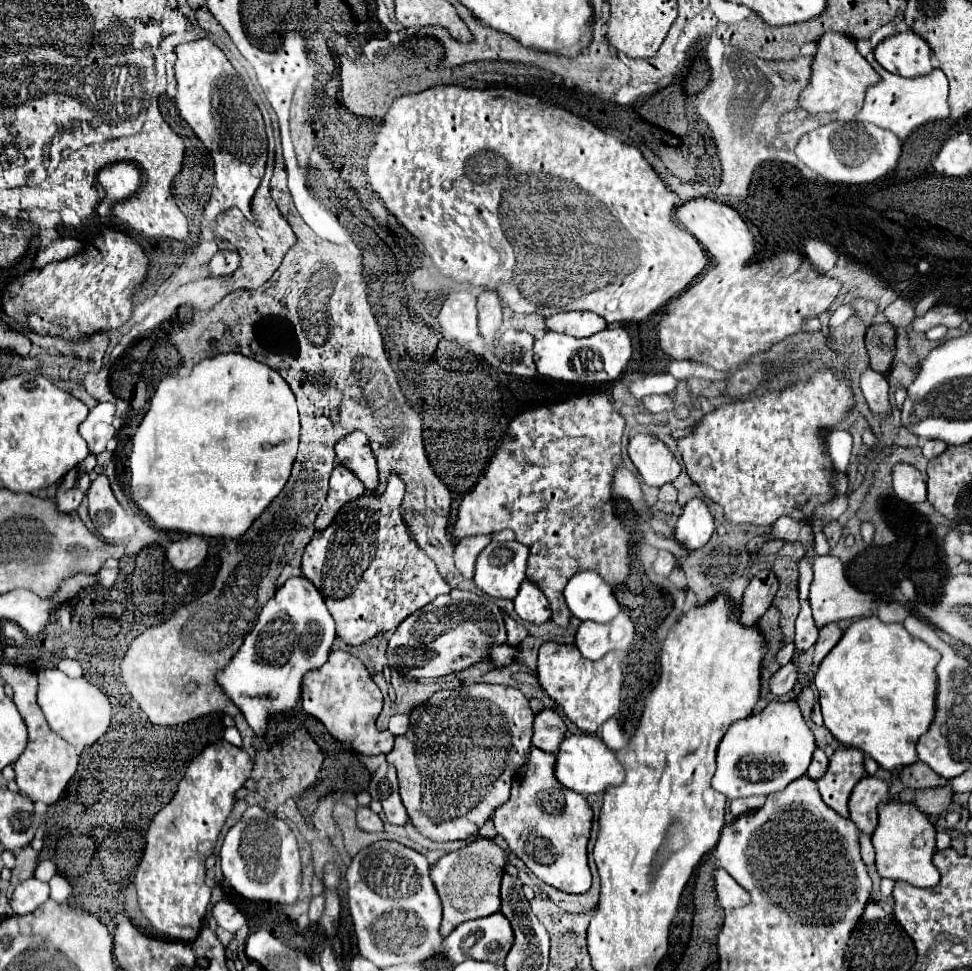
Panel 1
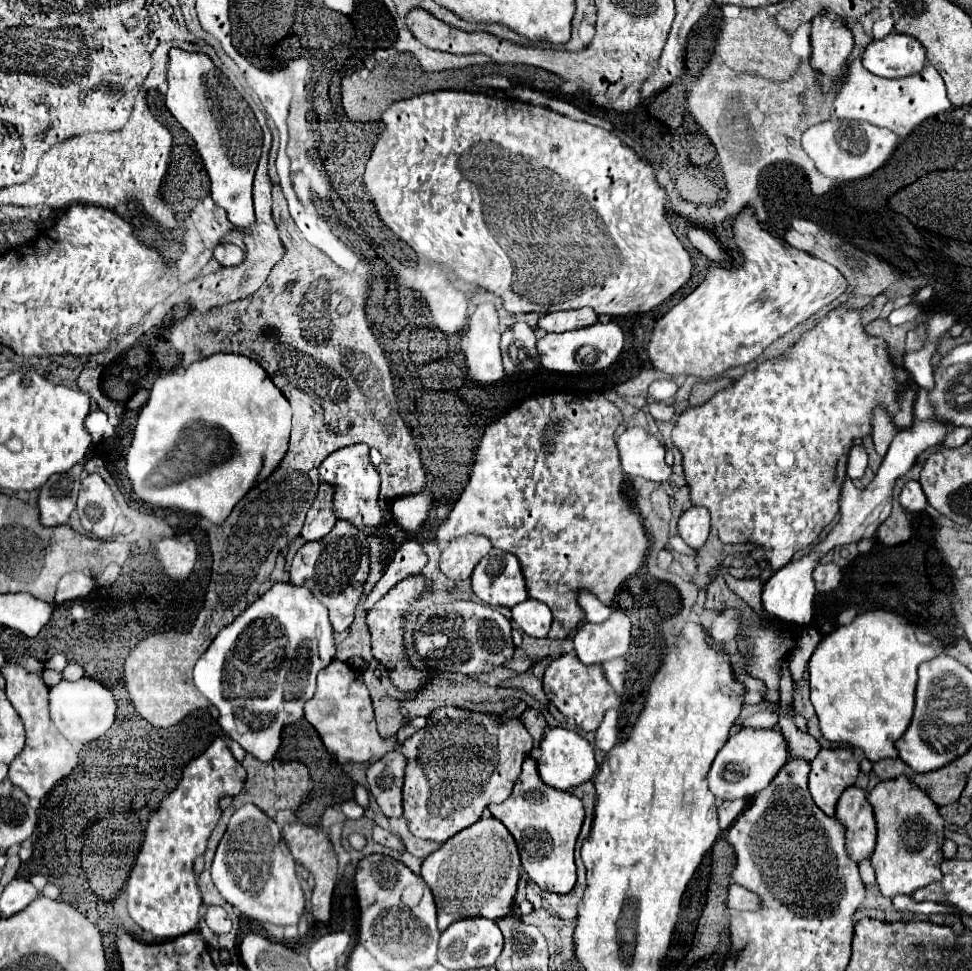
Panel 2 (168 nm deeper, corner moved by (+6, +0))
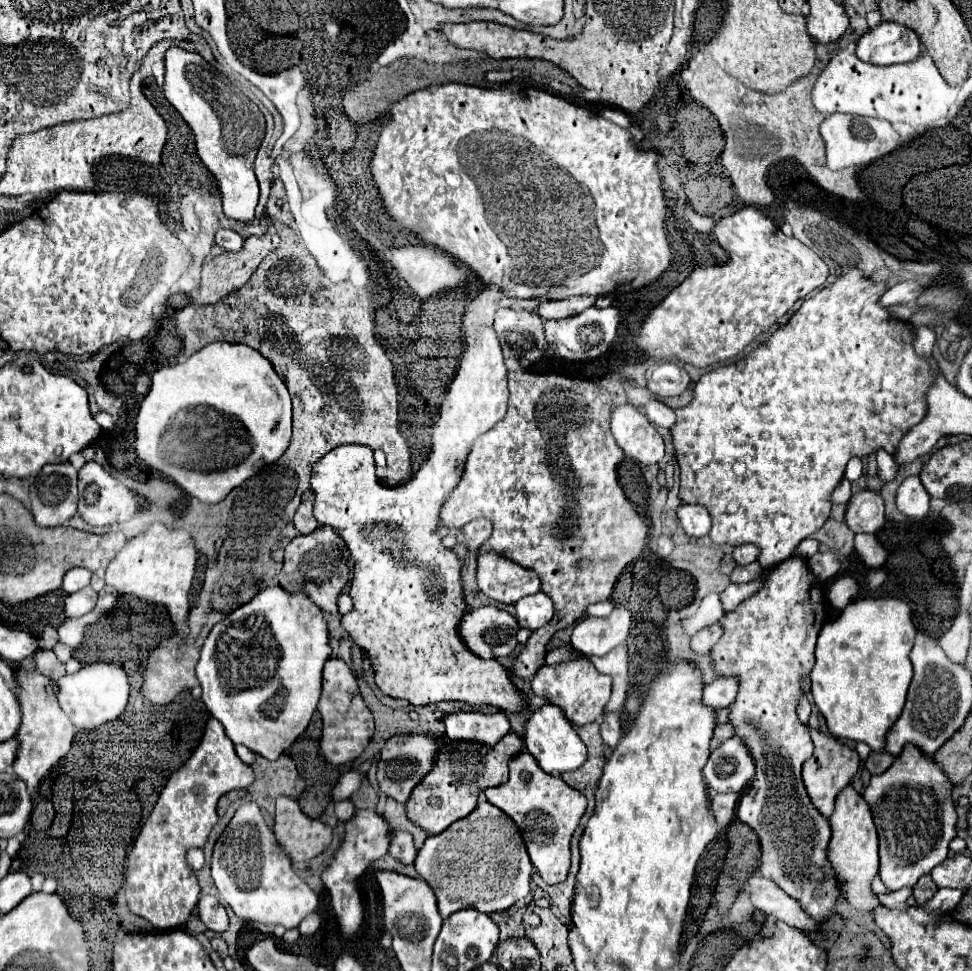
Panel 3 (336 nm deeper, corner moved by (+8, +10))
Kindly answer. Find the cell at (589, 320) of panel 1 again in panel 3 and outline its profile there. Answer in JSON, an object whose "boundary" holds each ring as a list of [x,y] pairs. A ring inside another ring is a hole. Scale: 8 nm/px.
{"boundary":[[[572,296],[564,300],[548,300],[538,306],[538,314],[544,320],[562,320],[580,314],[582,310],[594,306],[596,296]]]}

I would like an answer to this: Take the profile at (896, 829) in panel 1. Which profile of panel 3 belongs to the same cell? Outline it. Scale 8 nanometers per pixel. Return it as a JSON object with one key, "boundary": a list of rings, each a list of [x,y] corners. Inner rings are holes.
{"boundary":[[[904,748],[900,756],[896,756],[894,764],[880,776],[870,778],[870,786],[864,790],[864,798],[872,808],[874,824],[878,828],[880,838],[880,878],[888,890],[900,888],[914,888],[916,882],[926,876],[934,866],[946,860],[948,856],[948,842],[956,836],[956,810],[950,798],[952,784],[948,782],[946,774],[926,758],[918,748]]]}

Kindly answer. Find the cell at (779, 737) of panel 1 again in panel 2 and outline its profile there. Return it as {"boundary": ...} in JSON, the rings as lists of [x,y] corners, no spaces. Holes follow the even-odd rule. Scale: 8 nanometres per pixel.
{"boundary":[[[738,730],[728,742],[722,746],[718,756],[712,762],[708,772],[708,784],[712,794],[718,800],[734,800],[734,798],[752,798],[760,790],[764,790],[778,770],[786,764],[788,758],[788,744],[778,730]]]}

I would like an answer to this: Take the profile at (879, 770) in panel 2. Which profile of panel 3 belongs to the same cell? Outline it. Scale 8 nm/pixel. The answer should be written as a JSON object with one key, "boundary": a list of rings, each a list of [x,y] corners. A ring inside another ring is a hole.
{"boundary":[[[870,752],[866,760],[866,768],[870,774],[882,774],[886,772],[894,762],[894,756],[890,752]]]}

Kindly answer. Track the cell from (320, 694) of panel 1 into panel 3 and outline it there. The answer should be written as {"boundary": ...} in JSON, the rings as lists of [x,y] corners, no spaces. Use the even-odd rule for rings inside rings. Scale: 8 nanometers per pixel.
{"boundary":[[[330,658],[324,664],[322,672],[322,696],[318,702],[318,712],[324,722],[320,748],[328,762],[332,764],[344,764],[350,760],[356,760],[364,748],[368,746],[372,734],[374,734],[374,718],[370,708],[366,706],[364,698],[358,692],[358,682],[346,662],[340,658]]]}

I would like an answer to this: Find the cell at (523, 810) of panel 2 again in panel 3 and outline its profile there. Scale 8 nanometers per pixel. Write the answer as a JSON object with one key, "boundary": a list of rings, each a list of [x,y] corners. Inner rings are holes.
{"boundary":[[[520,752],[510,762],[510,778],[506,784],[484,790],[490,804],[506,812],[524,838],[530,854],[530,862],[546,884],[558,884],[566,880],[570,868],[570,838],[586,810],[582,792],[576,792],[560,776],[548,776],[534,760],[532,754]]]}

